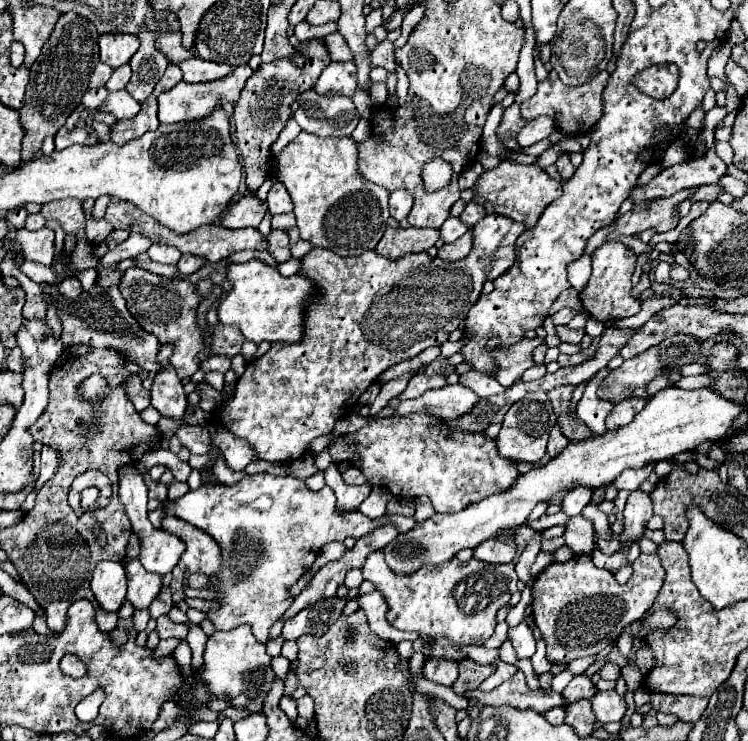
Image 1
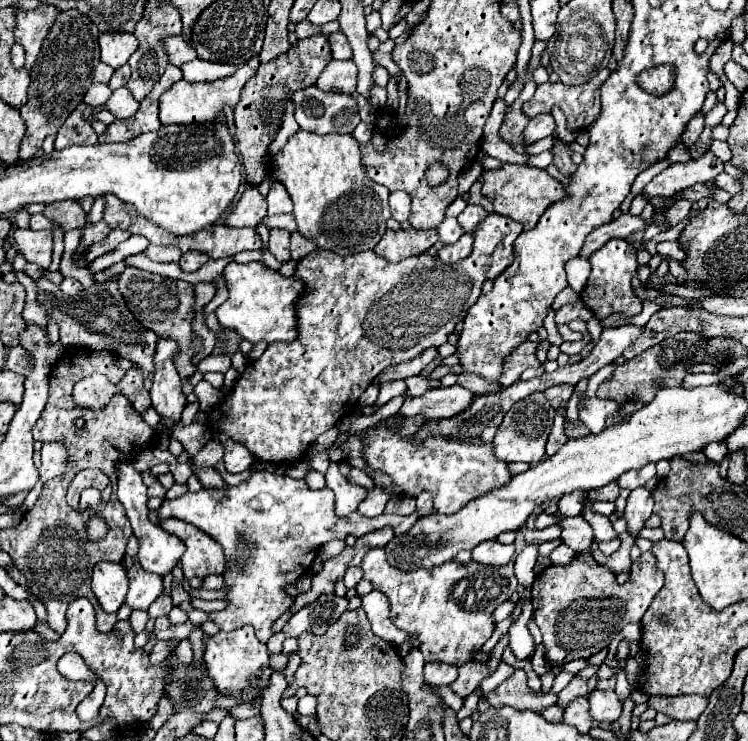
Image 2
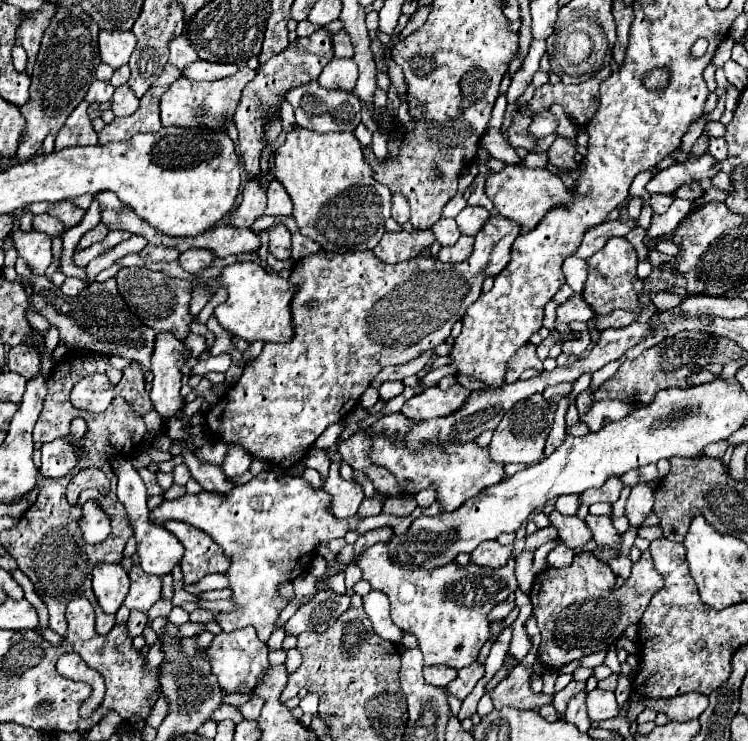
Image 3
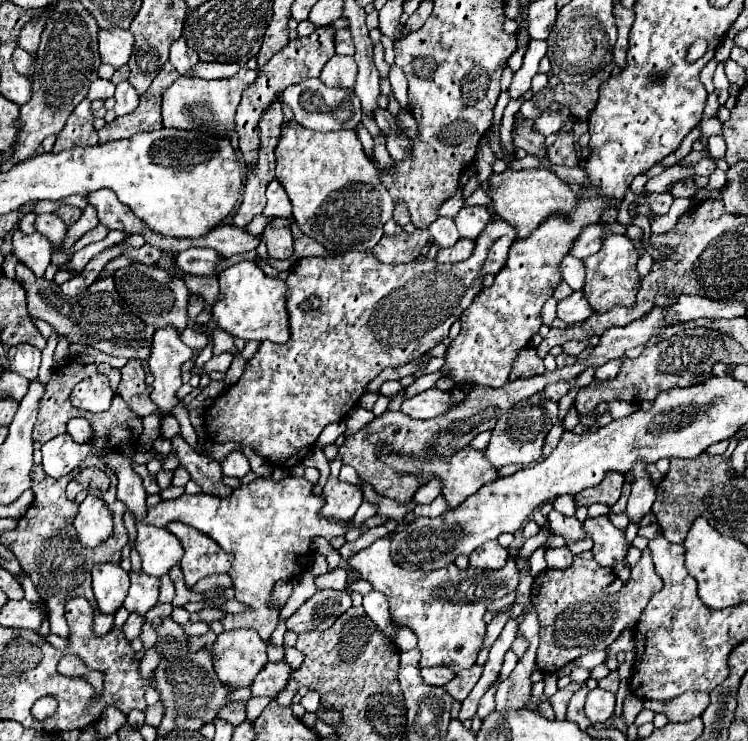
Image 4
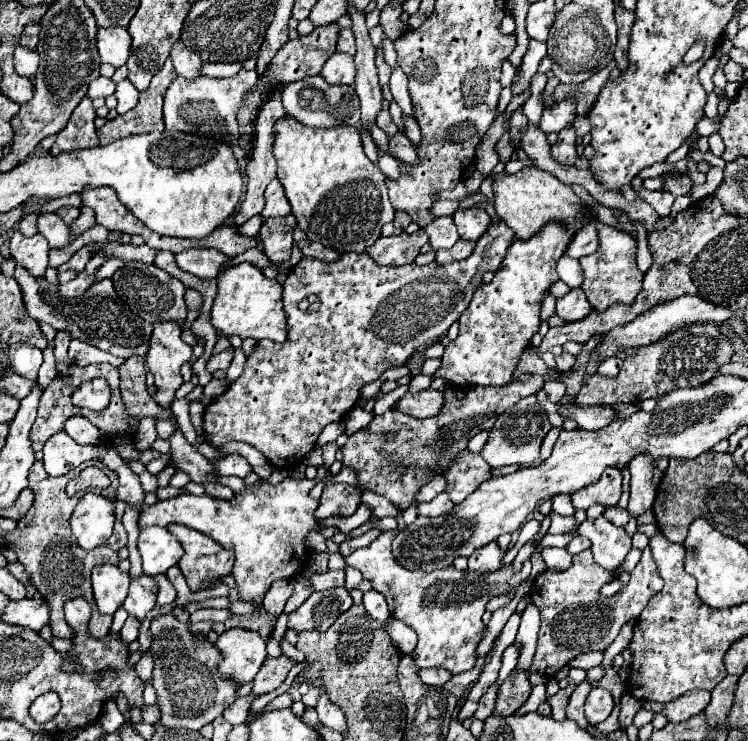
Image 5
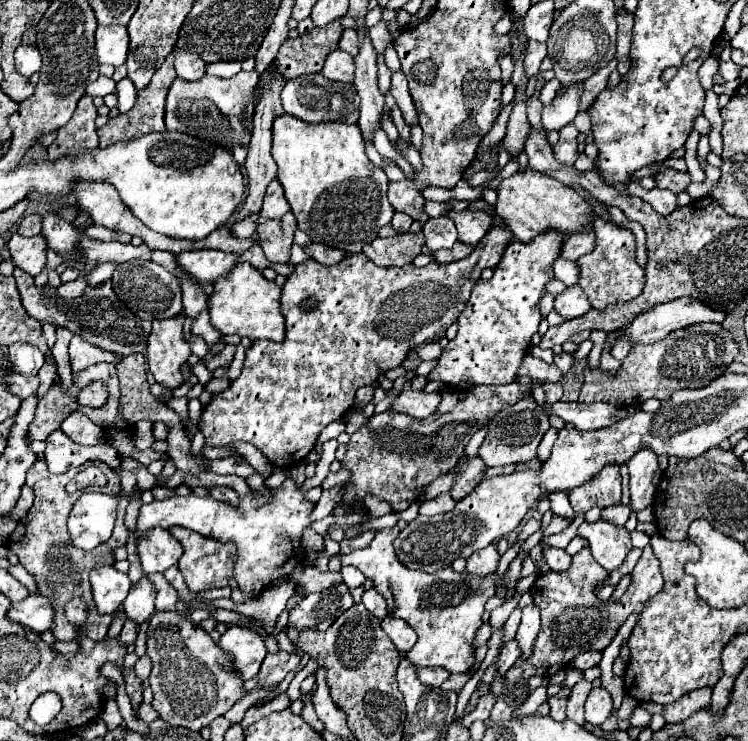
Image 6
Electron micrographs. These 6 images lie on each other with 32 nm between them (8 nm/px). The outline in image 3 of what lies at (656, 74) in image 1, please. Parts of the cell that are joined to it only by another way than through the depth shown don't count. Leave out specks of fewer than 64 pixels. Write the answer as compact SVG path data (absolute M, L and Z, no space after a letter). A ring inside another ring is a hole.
M654 68L644 78L644 85L650 90L664 90L670 80L668 68Z

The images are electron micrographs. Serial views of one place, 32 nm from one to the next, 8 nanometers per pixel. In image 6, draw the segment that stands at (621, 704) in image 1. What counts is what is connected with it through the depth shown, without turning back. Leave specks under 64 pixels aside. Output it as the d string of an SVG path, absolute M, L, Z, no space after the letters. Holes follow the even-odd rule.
M592 688L584 708L586 708L586 720L590 724L602 724L612 712L610 692L604 688Z

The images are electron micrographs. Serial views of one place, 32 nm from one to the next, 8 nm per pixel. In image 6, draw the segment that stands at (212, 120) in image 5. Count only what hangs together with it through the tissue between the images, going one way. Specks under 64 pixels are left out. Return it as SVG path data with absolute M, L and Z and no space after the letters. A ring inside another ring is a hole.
M240 70L236 76L232 78L218 78L218 76L202 76L200 80L188 82L184 78L176 78L168 90L166 96L166 108L164 108L164 120L166 120L166 130L176 132L184 132L184 134L192 134L192 136L200 136L200 138L208 138L210 142L224 146L228 150L232 150L234 146L246 146L250 140L250 130L248 127L252 124L254 113L254 92L256 84L258 84L258 74L252 72L244 72Z

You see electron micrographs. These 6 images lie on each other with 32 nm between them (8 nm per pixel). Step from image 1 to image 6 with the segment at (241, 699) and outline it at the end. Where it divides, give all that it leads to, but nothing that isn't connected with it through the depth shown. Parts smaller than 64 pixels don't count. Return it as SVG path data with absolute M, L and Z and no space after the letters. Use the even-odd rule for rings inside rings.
M232 626L228 628L222 636L218 646L230 654L228 666L236 668L236 672L244 678L250 680L258 674L260 664L266 656L266 646L264 640L258 632L248 630L248 628L240 628L240 626Z

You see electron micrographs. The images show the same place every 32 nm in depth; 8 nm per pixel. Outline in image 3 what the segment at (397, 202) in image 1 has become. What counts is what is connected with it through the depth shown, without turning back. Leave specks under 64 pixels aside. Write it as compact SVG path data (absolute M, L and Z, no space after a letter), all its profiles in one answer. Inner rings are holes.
M398 192L398 196L394 196L394 202L392 202L392 218L398 224L408 222L408 218L410 218L410 206L408 206L406 198L400 196L400 192Z

